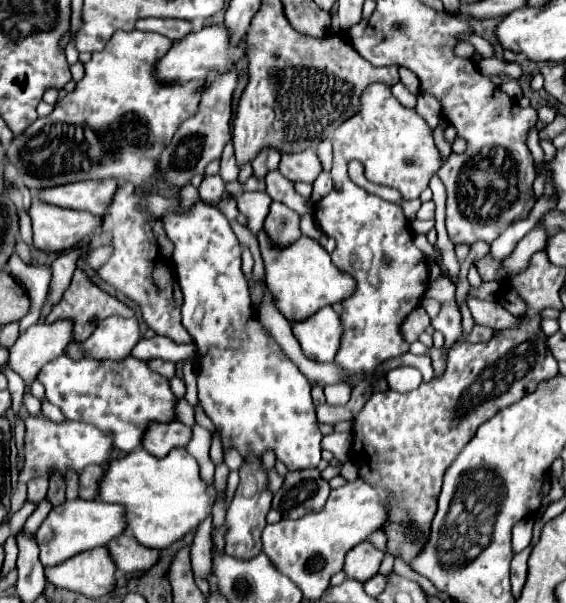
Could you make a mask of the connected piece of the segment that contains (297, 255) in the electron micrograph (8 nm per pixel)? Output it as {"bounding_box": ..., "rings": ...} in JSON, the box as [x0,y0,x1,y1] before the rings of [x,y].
{"bounding_box":[257,230,353,320],"rings":[[[265,230],[257,234],[261,256],[265,262],[265,284],[271,292],[275,306],[287,320],[303,320],[315,314],[319,308],[341,302],[343,298],[351,296],[353,280],[347,274],[339,274],[337,268],[331,264],[329,254],[319,246],[317,240],[309,236],[301,236],[293,244],[281,248],[277,246]]]}

